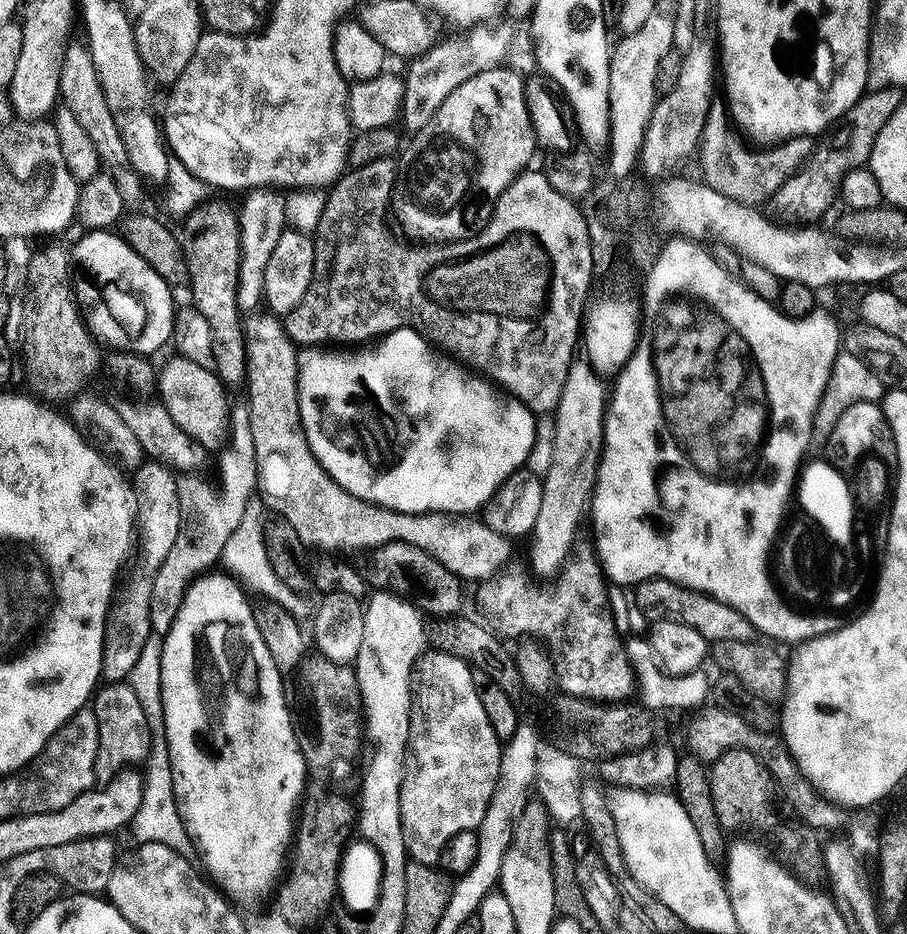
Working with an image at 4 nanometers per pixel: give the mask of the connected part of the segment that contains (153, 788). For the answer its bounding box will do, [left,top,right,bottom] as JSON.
[128,612,190,851]

